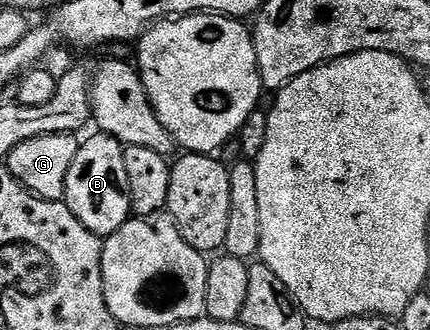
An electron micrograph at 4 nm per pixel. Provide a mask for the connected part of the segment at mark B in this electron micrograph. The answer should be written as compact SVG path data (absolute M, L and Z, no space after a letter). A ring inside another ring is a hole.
M96 134L78 146L75 161L71 161L71 169L67 169L63 202L75 217L79 217L79 221L83 221L83 225L87 225L87 229L91 229L91 233L108 237L129 220L133 206L127 185L125 147L107 134Z

